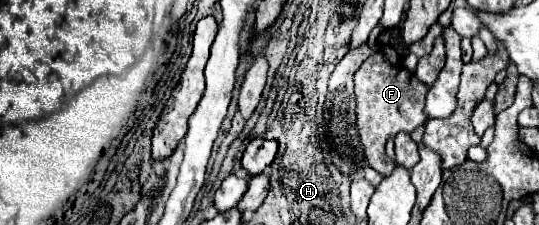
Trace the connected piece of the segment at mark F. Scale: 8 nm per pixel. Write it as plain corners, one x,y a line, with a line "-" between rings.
372,55
362,63
362,67
354,73
354,85
354,93
358,99
356,125
360,141
364,145
366,161
372,169
386,177
390,175
390,171
394,171
392,159
384,153
386,139
398,133
412,133
418,125
426,123
426,115
422,109
428,87
420,83
406,67
390,65
382,55

